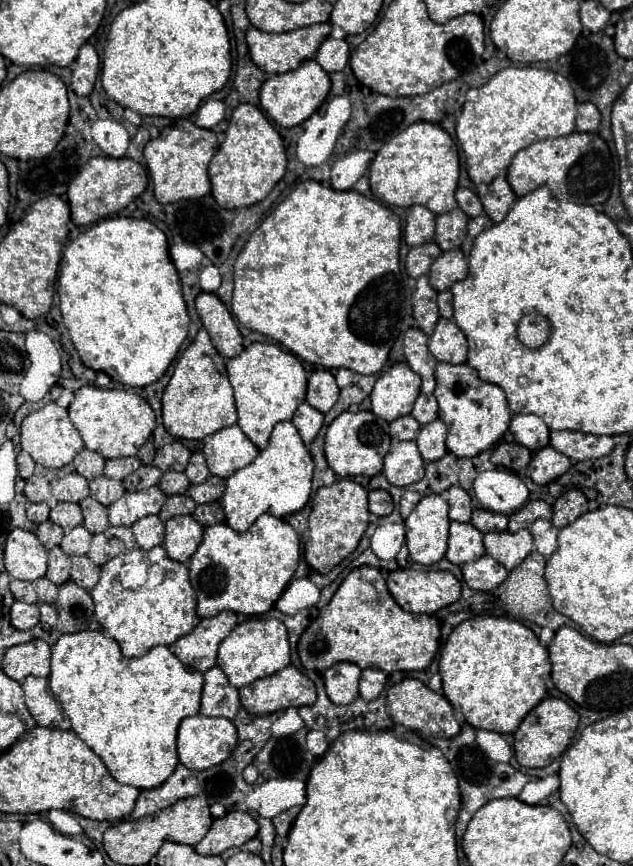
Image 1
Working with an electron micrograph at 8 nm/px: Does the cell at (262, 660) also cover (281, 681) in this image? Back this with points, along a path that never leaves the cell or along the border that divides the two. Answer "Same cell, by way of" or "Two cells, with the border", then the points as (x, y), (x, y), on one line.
Two cells, with the border (239, 690), (241, 687), (253, 684), (263, 677), (270, 677), (273, 673), (281, 671), (281, 669), (284, 669), (292, 662)

